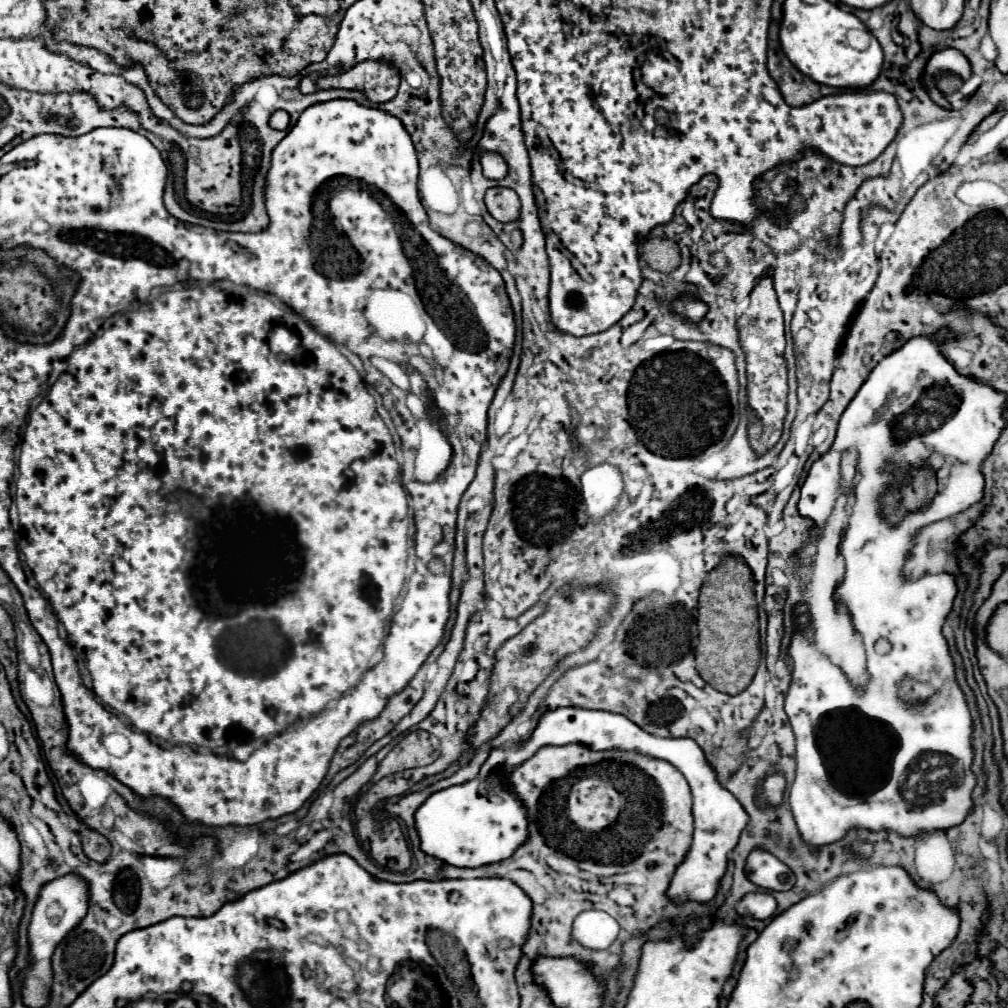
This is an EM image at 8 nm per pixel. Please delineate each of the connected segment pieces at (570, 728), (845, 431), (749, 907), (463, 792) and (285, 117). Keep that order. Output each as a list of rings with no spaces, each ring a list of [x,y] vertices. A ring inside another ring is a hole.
[[[568,706],[568,708],[556,708],[544,712],[542,718],[538,720],[536,730],[530,734],[528,740],[516,742],[512,750],[492,748],[484,764],[502,764],[504,770],[510,770],[522,764],[522,760],[528,760],[542,746],[564,746],[564,744],[582,744],[590,750],[612,750],[612,748],[636,750],[654,758],[666,758],[672,766],[684,768],[684,778],[690,784],[692,800],[694,800],[694,838],[686,858],[678,864],[666,894],[674,904],[684,904],[690,900],[696,902],[714,900],[720,888],[720,880],[726,874],[728,852],[736,846],[740,830],[748,824],[750,816],[746,814],[744,808],[740,808],[740,802],[724,786],[718,784],[714,770],[710,768],[710,764],[706,764],[700,746],[690,738],[652,736],[622,714]]]
[[[932,338],[908,340],[870,372],[868,380],[862,384],[858,394],[840,416],[832,448],[812,464],[802,484],[798,514],[812,520],[812,530],[820,532],[824,530],[826,520],[842,494],[842,456],[852,448],[856,450],[856,470],[860,480],[854,488],[848,528],[840,542],[840,554],[844,556],[846,572],[842,582],[834,588],[832,600],[834,604],[844,604],[854,630],[862,636],[870,680],[860,692],[850,682],[850,678],[816,648],[816,642],[810,638],[814,616],[806,600],[792,608],[796,630],[788,646],[788,658],[792,660],[792,682],[786,694],[786,714],[796,734],[796,778],[790,788],[790,808],[802,840],[816,848],[842,840],[850,828],[866,828],[874,832],[892,830],[902,836],[946,830],[960,824],[970,812],[970,792],[974,788],[974,774],[970,772],[974,756],[972,718],[964,694],[954,680],[954,662],[942,636],[942,624],[946,614],[952,610],[956,596],[956,582],[950,574],[928,574],[922,580],[902,580],[902,560],[906,558],[914,532],[920,526],[950,518],[982,500],[984,478],[980,466],[988,454],[986,450],[964,450],[964,444],[976,444],[976,432],[982,432],[982,424],[1004,424],[1004,406],[1004,394],[992,392],[988,386],[960,376],[954,366],[942,358]],[[932,452],[938,452],[946,458],[946,464],[936,472],[938,494],[928,506],[906,512],[904,518],[892,526],[882,514],[882,494],[888,490],[900,490],[906,484],[904,478],[908,478],[912,466],[922,468],[926,456]],[[880,638],[886,638],[892,644],[888,654],[878,654],[874,650],[874,644]],[[908,678],[930,684],[934,694],[928,700],[918,702],[900,700],[898,684]]]
[[[750,892],[738,902],[736,910],[740,916],[750,916],[754,920],[766,920],[776,912],[776,900],[772,900],[770,894],[762,896],[762,892]]]
[[[464,782],[438,790],[416,810],[416,832],[424,854],[452,866],[478,868],[510,858],[526,840],[526,808],[518,804],[518,798],[512,792],[502,790],[502,802],[490,802],[488,798],[478,796],[478,784],[480,782]]]
[[[274,112],[270,116],[270,128],[274,130],[286,130],[289,127],[290,117],[286,112]]]

